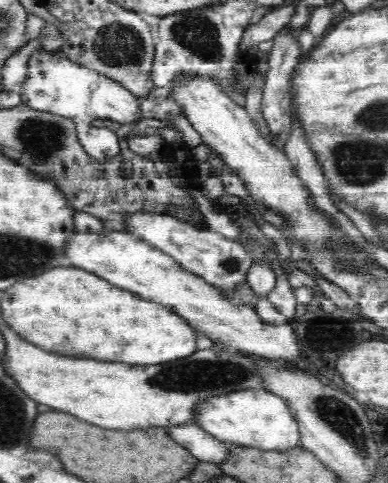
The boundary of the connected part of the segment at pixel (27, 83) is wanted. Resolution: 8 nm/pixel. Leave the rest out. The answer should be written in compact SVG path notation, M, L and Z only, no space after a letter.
M32 53L26 79L22 81L21 103L38 111L48 111L71 119L77 133L84 135L88 133L88 125L104 119L130 125L140 123L140 105L135 94L108 75L82 67L80 63L66 59L60 53L56 54L58 57L50 57L48 53Z

